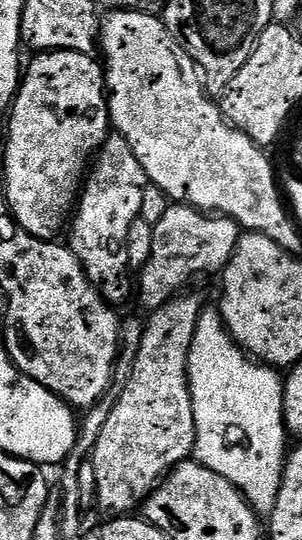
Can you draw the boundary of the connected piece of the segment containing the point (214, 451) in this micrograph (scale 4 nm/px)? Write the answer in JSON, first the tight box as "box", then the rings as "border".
{"box":[188,309,286,516],"border":[[[201,309],[198,328],[190,344],[188,383],[194,404],[196,421],[195,461],[218,472],[244,494],[245,500],[260,516],[271,516],[278,504],[278,492],[284,479],[286,465],[286,427],[284,424],[284,378],[273,367],[253,360],[237,344],[220,316],[219,309]]]}

